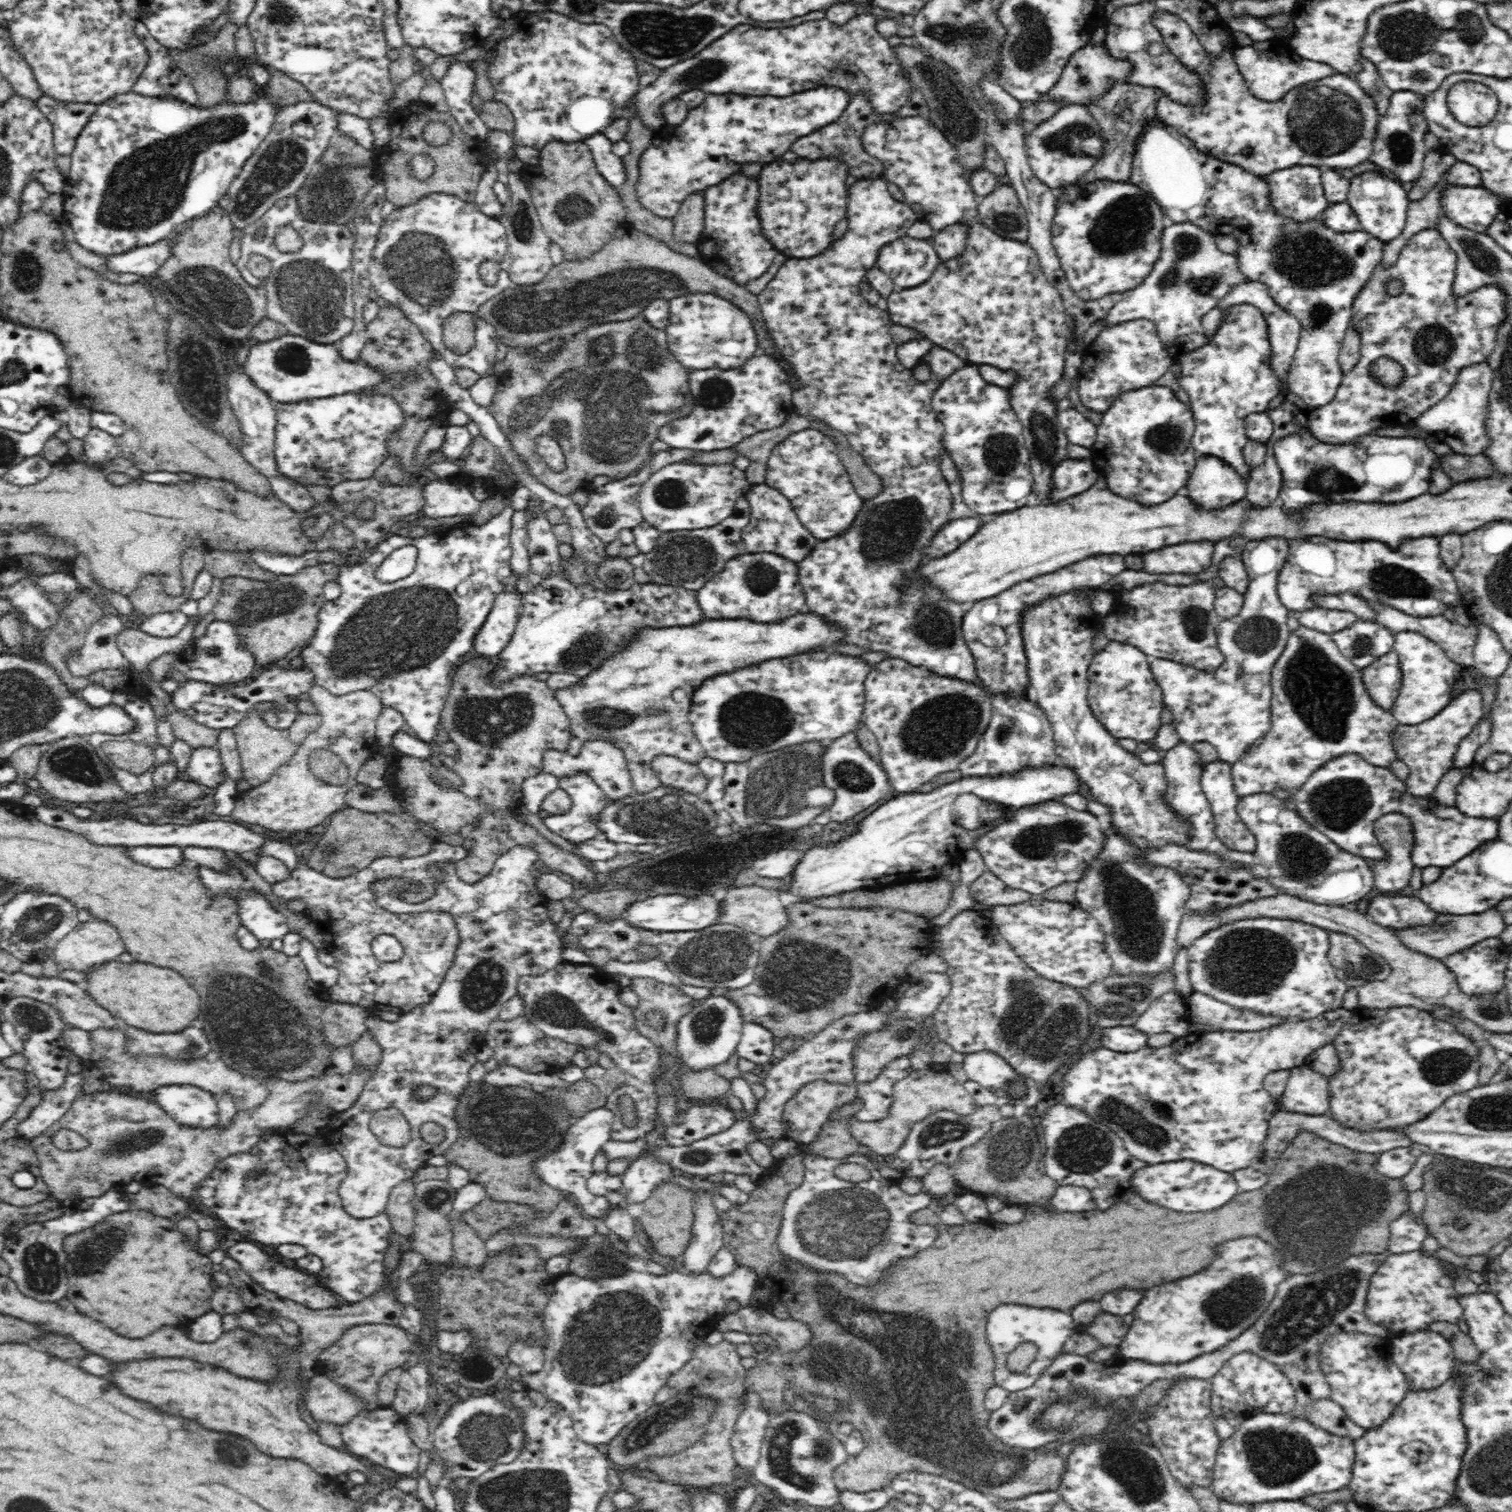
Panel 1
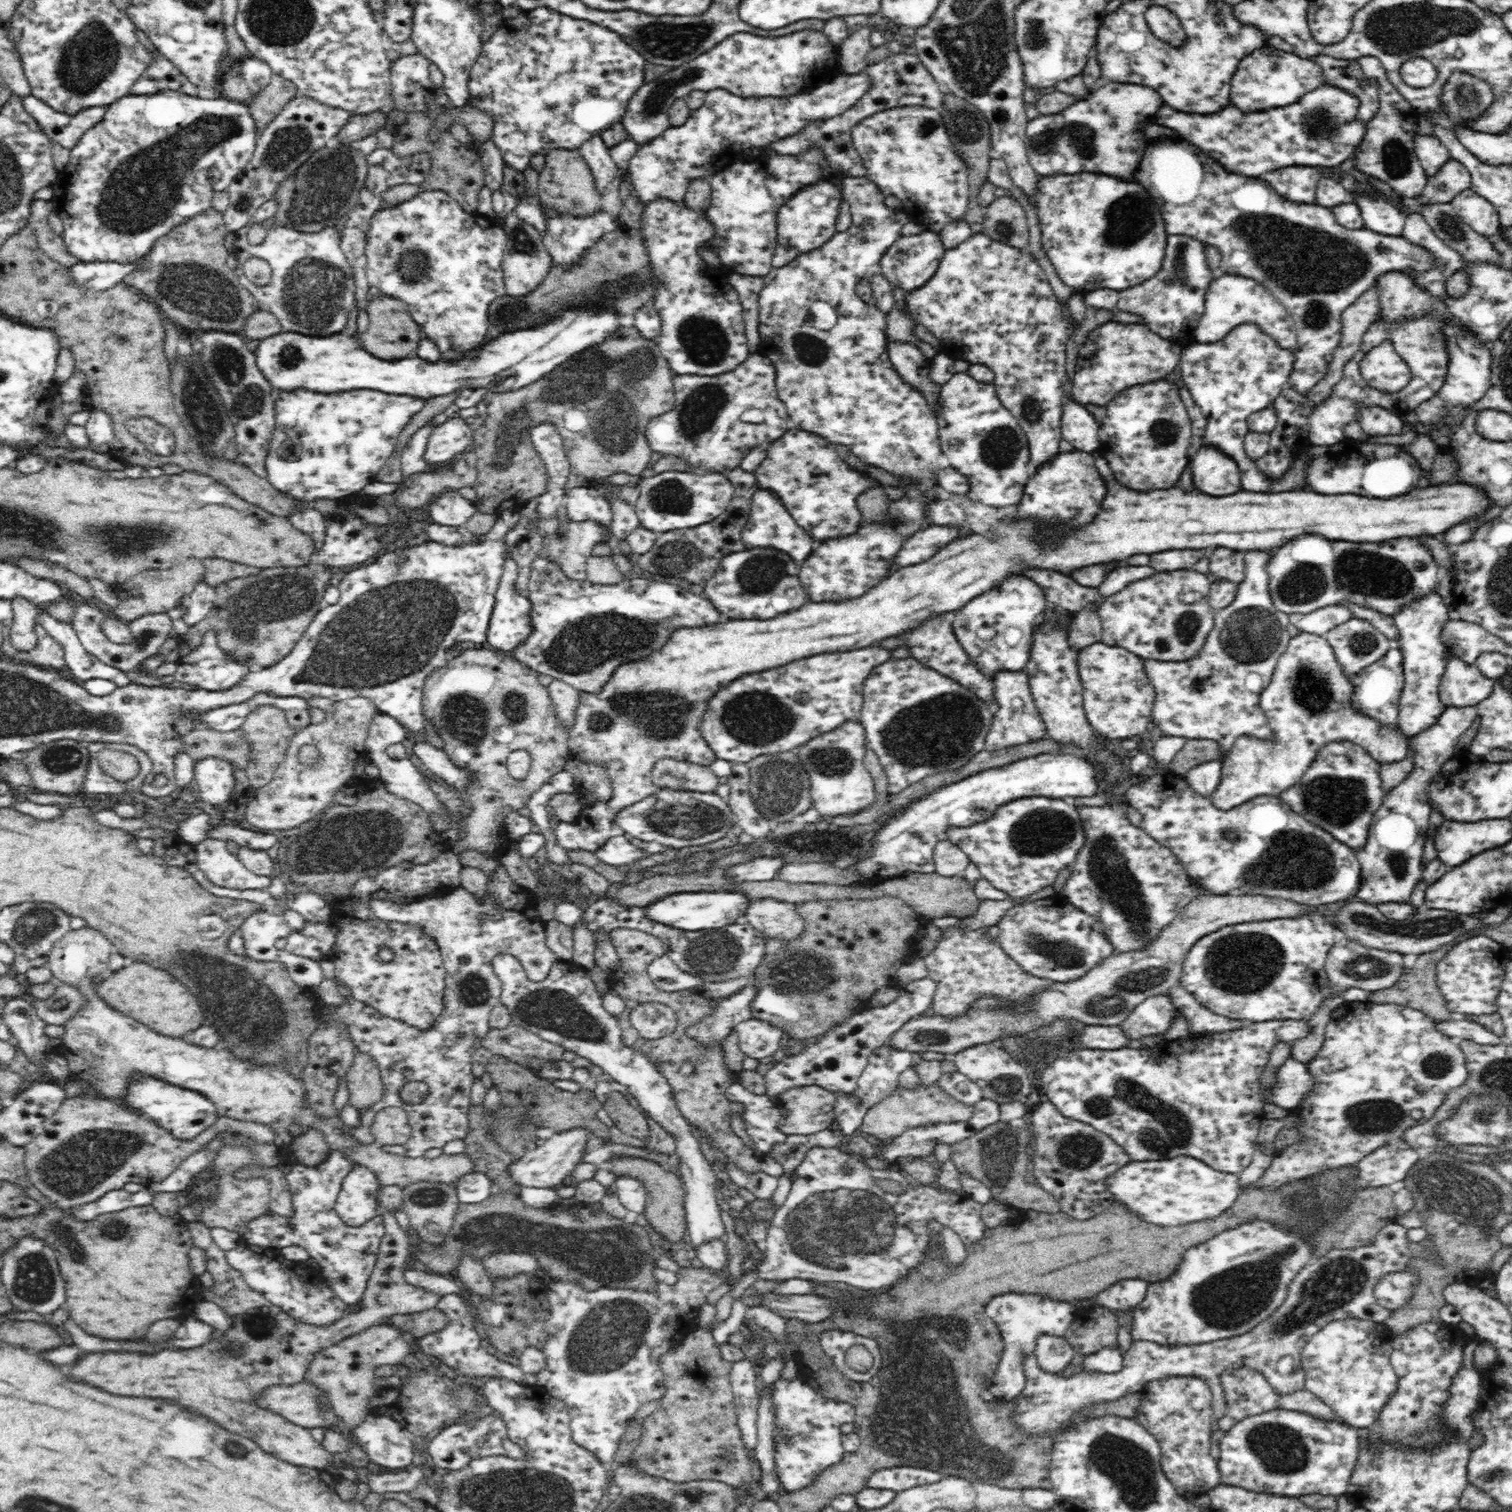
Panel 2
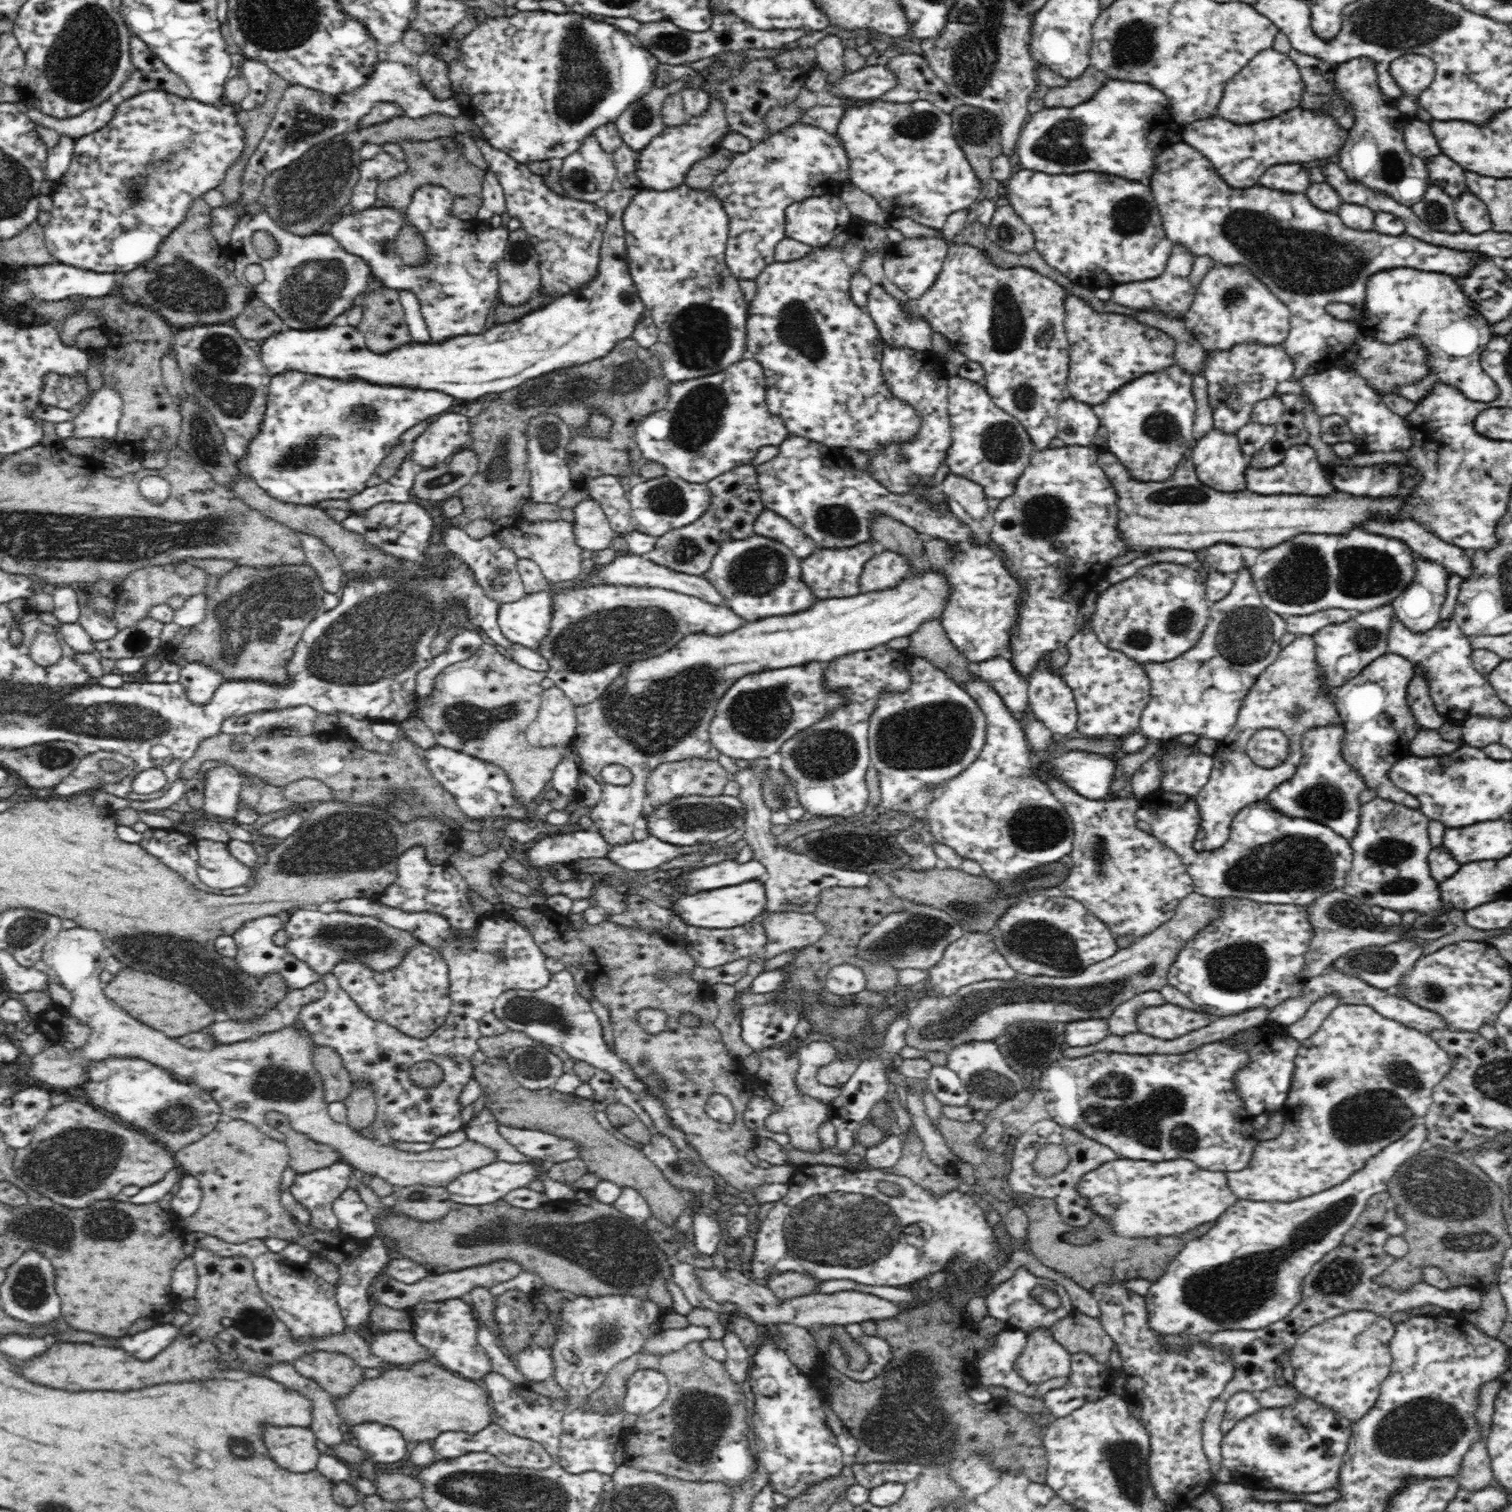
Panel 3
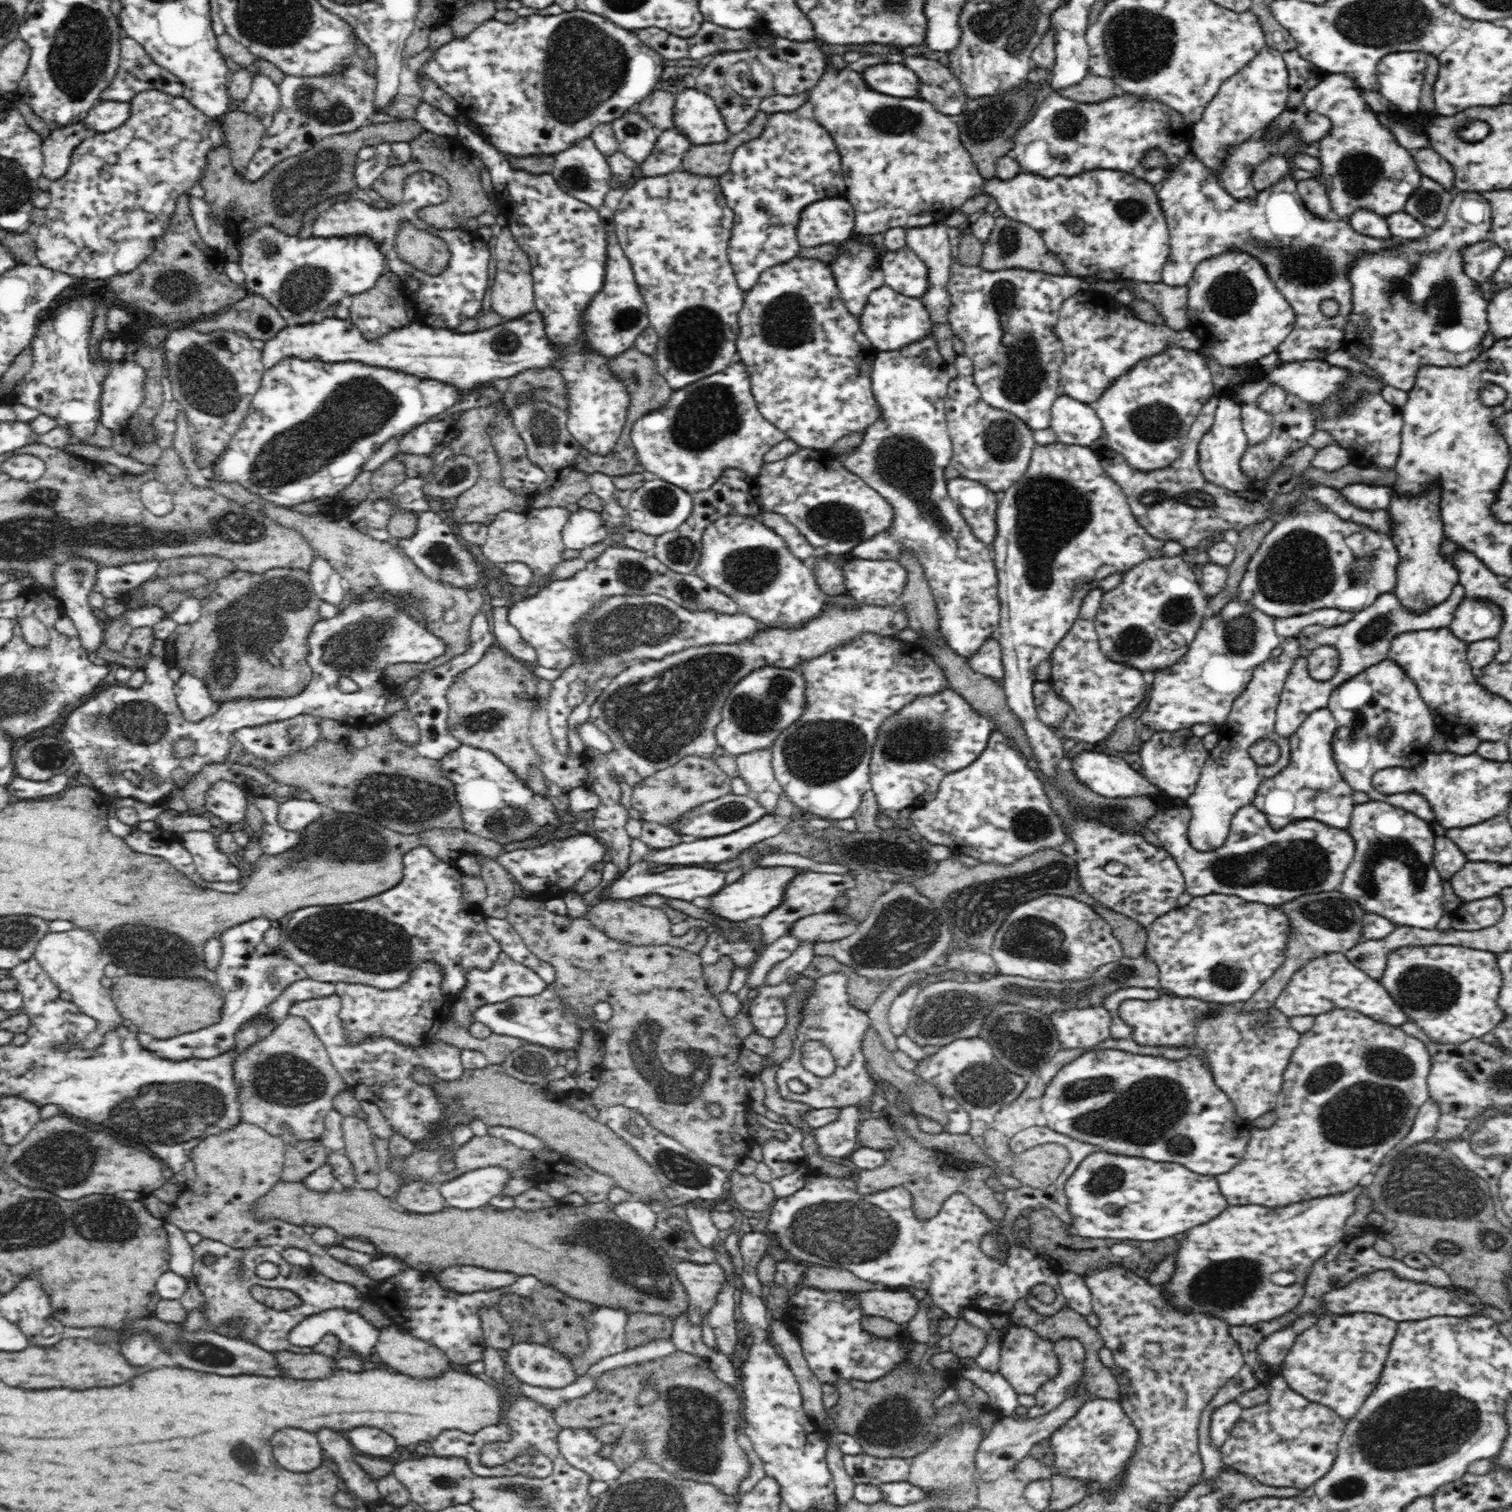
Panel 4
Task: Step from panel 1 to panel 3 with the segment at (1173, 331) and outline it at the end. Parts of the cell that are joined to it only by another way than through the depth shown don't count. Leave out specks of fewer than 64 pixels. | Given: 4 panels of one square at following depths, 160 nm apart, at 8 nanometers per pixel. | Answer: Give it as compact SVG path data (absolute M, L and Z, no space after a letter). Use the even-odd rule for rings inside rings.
M1173 245L1165 271L1158 278L1119 284L1111 289L1111 300L1116 304L1128 306L1128 308L1136 308L1138 311L1154 308L1154 310L1160 310L1170 316L1183 318L1196 294L1196 288L1193 288L1188 281L1188 274L1192 270L1193 262L1194 255L1190 251L1184 249L1182 245Z

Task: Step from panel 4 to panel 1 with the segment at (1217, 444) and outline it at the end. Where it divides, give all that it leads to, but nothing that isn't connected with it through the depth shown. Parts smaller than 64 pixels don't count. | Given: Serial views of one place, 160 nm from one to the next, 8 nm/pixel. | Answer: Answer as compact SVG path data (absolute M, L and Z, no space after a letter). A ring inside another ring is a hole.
M1197 454L1186 488L1198 506L1218 508L1244 500L1247 481L1222 459Z

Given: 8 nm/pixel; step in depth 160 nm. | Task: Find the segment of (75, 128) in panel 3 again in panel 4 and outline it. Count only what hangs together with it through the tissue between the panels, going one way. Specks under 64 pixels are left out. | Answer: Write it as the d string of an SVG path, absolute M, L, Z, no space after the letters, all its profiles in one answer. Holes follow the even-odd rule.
M99 101L83 120L95 133L108 132L122 126L131 113L130 102Z

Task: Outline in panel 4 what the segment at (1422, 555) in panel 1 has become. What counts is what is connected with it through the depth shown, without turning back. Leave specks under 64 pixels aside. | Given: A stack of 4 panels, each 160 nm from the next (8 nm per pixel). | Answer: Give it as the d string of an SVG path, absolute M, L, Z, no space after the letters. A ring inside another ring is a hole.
M1300 498L1296 506L1291 508L1290 512L1285 512L1282 518L1275 520L1272 530L1264 535L1258 550L1250 556L1234 601L1250 605L1252 609L1269 617L1288 618L1319 608L1337 608L1344 612L1357 613L1368 608L1380 594L1394 590L1399 556L1390 535L1370 530L1368 545L1373 551L1374 559L1356 560L1352 549L1346 546L1345 538L1354 532L1366 532L1368 528L1364 524L1346 522L1334 512L1330 512L1330 508L1318 504L1316 500Z

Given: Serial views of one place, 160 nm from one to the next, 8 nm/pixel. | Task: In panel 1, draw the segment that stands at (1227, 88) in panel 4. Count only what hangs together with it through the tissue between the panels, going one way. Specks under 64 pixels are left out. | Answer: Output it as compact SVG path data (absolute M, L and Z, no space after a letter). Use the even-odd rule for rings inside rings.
M1285 38L1253 41L1250 46L1238 46L1234 49L1233 55L1234 63L1246 87L1250 89L1254 97L1258 97L1258 100L1268 102L1282 100L1293 88L1307 82L1322 80L1336 73L1330 65L1303 59L1292 49Z

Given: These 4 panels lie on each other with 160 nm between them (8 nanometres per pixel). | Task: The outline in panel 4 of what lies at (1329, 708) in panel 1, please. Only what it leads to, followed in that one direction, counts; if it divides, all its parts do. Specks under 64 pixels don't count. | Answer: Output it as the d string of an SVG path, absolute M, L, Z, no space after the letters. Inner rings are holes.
M1290 637L1283 640L1282 648L1283 653L1280 656L1254 667L1246 690L1234 698L1226 723L1218 732L1223 742L1210 751L1210 756L1200 768L1194 792L1184 800L1191 814L1188 829L1190 845L1198 851L1214 851L1225 844L1234 812L1238 808L1250 805L1258 790L1258 784L1264 778L1278 774L1290 762L1289 738L1274 733L1274 724L1286 676L1294 664L1294 658L1300 654L1300 644L1294 637ZM1256 741L1274 741L1278 745L1280 756L1274 764L1260 766L1254 762L1248 749L1254 746Z

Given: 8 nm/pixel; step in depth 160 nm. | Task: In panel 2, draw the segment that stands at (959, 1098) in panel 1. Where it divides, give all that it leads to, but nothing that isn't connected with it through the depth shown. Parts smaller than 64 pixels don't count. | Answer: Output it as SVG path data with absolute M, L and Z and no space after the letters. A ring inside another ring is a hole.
M936 1082L929 1087L918 1085L914 1090L896 1087L891 1095L880 1100L867 1110L859 1133L876 1143L890 1141L900 1136L907 1128L950 1122L968 1122L973 1116L973 1107L966 1106L944 1093Z

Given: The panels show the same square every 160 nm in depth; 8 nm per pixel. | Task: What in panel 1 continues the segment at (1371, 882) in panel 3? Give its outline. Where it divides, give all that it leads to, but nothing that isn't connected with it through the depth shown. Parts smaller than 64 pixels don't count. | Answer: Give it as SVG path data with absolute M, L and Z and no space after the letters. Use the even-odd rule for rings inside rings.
M1466 691L1454 697L1436 716L1420 724L1400 725L1393 734L1393 745L1398 759L1408 765L1406 791L1412 797L1432 797L1440 779L1453 766L1458 744L1466 738L1482 718L1482 696L1478 691ZM1388 812L1380 816L1374 823L1374 834L1377 842L1382 845L1386 852L1385 860L1370 861L1374 874L1374 885L1372 885L1372 894L1390 895L1400 893L1406 886L1409 886L1414 870L1414 861L1412 861L1412 850L1416 844L1415 834L1411 820L1401 812Z

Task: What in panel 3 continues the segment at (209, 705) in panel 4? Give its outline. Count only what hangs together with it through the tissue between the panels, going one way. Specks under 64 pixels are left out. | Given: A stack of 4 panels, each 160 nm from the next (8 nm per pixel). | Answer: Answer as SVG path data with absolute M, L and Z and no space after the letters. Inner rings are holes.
M197 662L185 664L179 670L178 682L184 687L186 697L196 705L205 705L223 683L224 677L210 667Z

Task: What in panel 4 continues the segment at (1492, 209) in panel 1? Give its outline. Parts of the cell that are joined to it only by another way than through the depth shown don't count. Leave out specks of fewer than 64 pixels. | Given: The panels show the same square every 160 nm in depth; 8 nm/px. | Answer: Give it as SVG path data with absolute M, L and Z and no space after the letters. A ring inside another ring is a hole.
M1461 192L1454 193L1454 198L1450 203L1446 218L1442 223L1442 226L1429 230L1424 236L1416 240L1403 240L1402 243L1398 243L1396 248L1386 248L1386 250L1378 250L1378 252L1360 252L1348 272L1346 277L1350 281L1350 287L1352 287L1352 308L1348 312L1348 318L1346 318L1346 324L1344 324L1344 340L1342 340L1341 348L1348 353L1350 357L1355 358L1361 364L1366 364L1368 367L1375 370L1384 379L1384 383L1390 387L1398 388L1404 391L1410 391L1413 388L1416 381L1417 373L1426 366L1434 367L1459 367L1463 368L1470 362L1478 359L1480 354L1480 348L1486 332L1488 332L1487 318L1487 302L1484 298L1483 291L1478 282L1472 280L1463 269L1463 250L1470 245L1476 244L1480 241L1486 241L1487 236L1491 232L1492 213L1491 204L1480 194L1473 192Z

